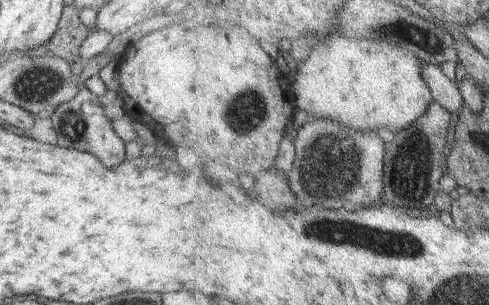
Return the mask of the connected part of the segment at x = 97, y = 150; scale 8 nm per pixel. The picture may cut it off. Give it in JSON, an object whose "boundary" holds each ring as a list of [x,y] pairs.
{"boundary":[[[85,86],[82,92],[70,100],[60,104],[60,107],[52,114],[52,128],[58,136],[58,146],[88,152],[98,156],[98,160],[104,162],[106,168],[120,166],[125,158],[125,143],[116,134],[112,120],[104,112],[104,104],[100,97],[92,94]]]}

